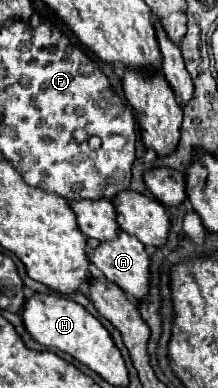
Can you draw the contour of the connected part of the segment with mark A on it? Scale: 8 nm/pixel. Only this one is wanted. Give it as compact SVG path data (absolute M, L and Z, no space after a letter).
M120 231L120 235L116 239L104 241L96 251L92 251L90 259L112 283L116 283L124 293L128 293L136 301L144 301L148 297L148 291L150 291L150 257L148 257L144 245L136 237Z

